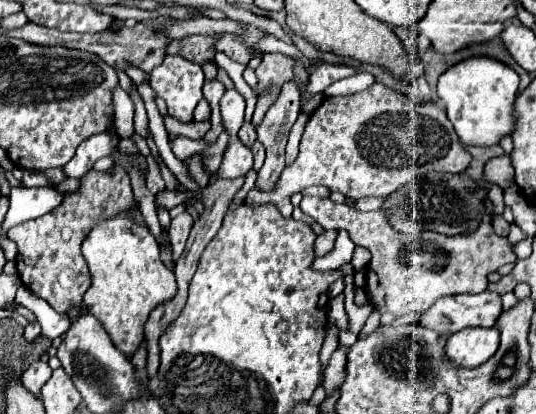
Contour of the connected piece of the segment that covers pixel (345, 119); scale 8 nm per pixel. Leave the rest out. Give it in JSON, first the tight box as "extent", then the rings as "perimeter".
{"extent":[245,84,473,218],"perimeter":[[[373,84],[367,90],[351,94],[351,96],[325,98],[323,104],[313,112],[309,124],[305,126],[297,160],[291,166],[285,166],[273,190],[261,190],[253,186],[247,192],[245,200],[251,204],[271,202],[281,210],[285,218],[289,218],[293,212],[291,196],[315,184],[323,184],[331,192],[341,192],[355,200],[363,196],[387,196],[395,192],[395,188],[401,188],[407,182],[411,182],[419,172],[427,174],[429,170],[435,170],[435,172],[459,174],[467,170],[471,158],[473,156],[461,144],[445,110],[437,108],[435,102],[415,104],[403,92],[391,90],[383,84]]]}

